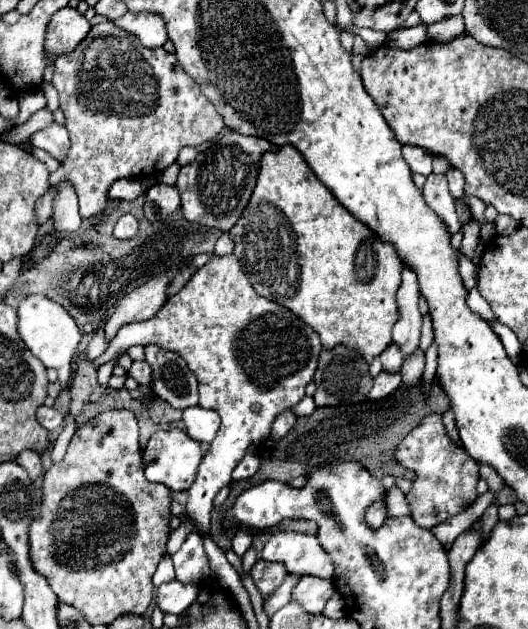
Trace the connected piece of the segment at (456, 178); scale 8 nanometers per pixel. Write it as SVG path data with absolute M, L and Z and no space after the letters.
M449 169L447 173L447 181L449 181L449 191L455 199L461 199L463 197L463 185L465 185L465 179L463 179L463 173L459 169Z

